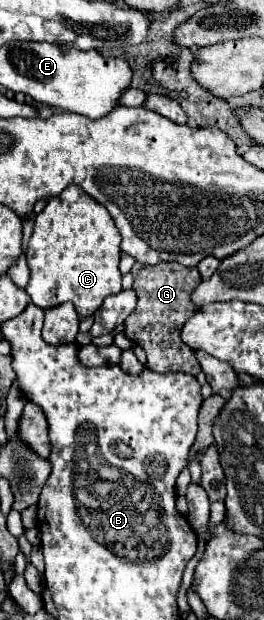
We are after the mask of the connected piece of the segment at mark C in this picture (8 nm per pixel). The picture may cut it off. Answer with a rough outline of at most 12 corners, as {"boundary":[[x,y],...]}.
{"boundary":[[74,184],[36,216],[26,292],[92,316],[122,290],[118,228]]}

